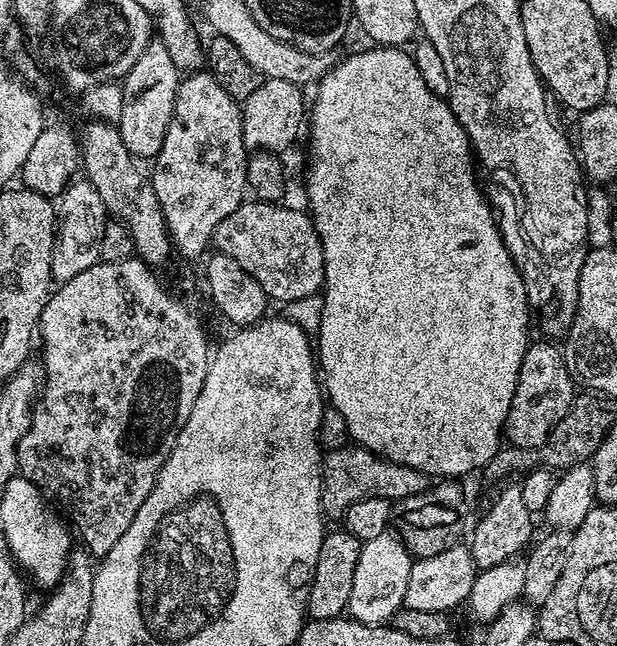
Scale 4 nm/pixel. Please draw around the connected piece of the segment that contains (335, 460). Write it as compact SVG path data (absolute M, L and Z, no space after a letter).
M359 446L333 447L323 457L322 471L322 502L329 517L343 517L348 508L354 506L354 502L362 502L362 498L382 498L389 502L399 502L430 487L429 477L423 472L396 464L393 460L385 460L383 456L376 456L370 450Z

